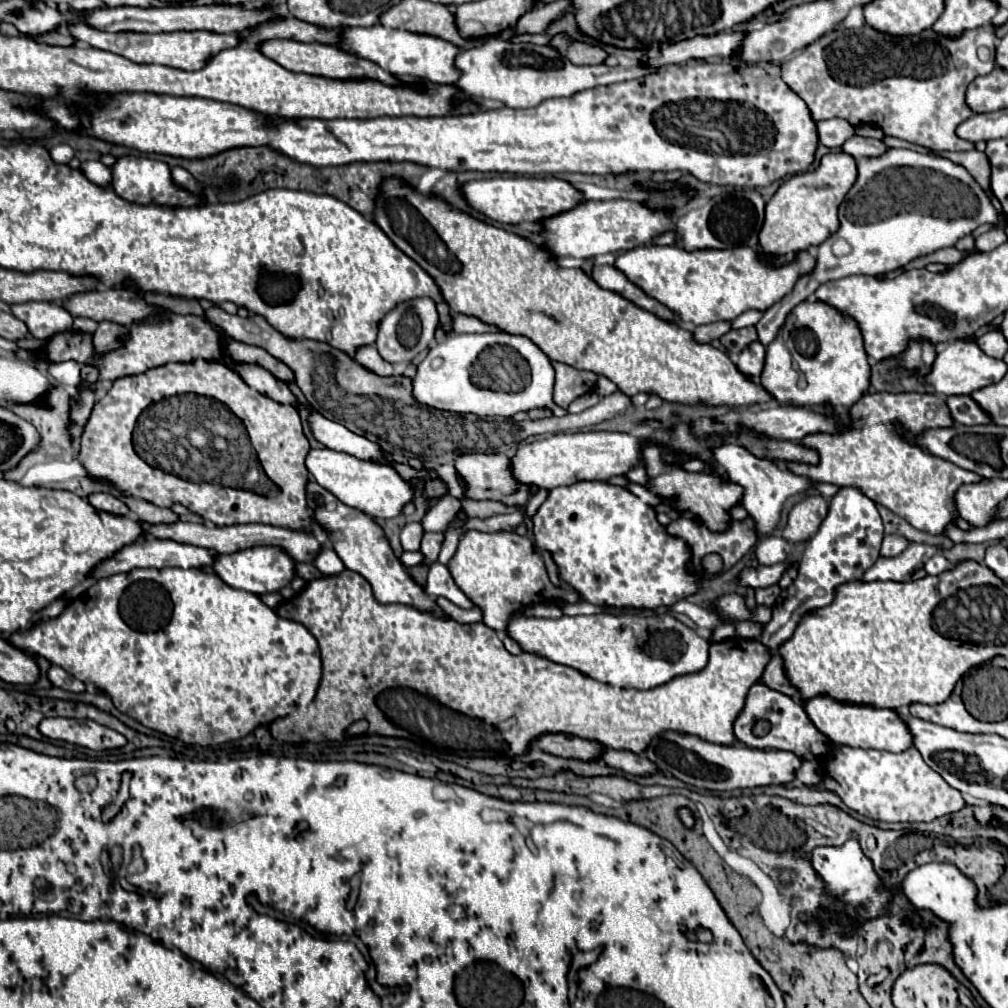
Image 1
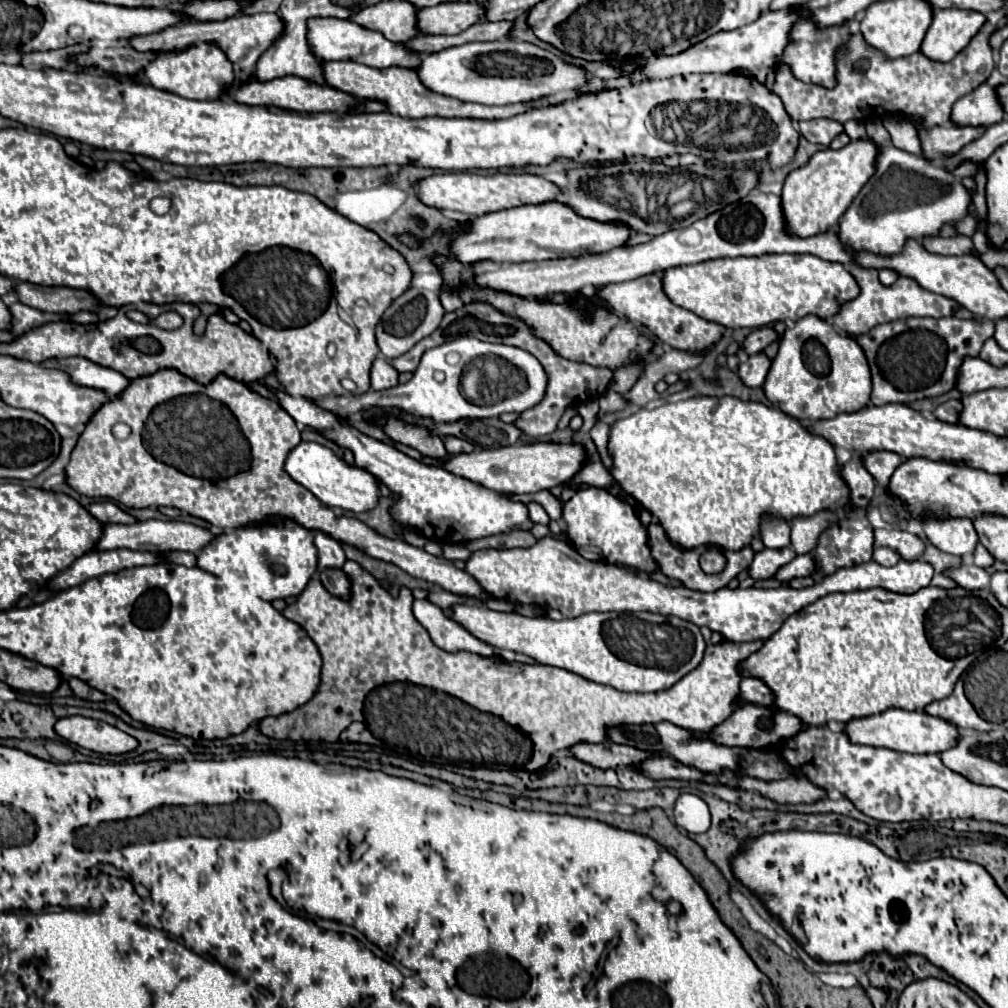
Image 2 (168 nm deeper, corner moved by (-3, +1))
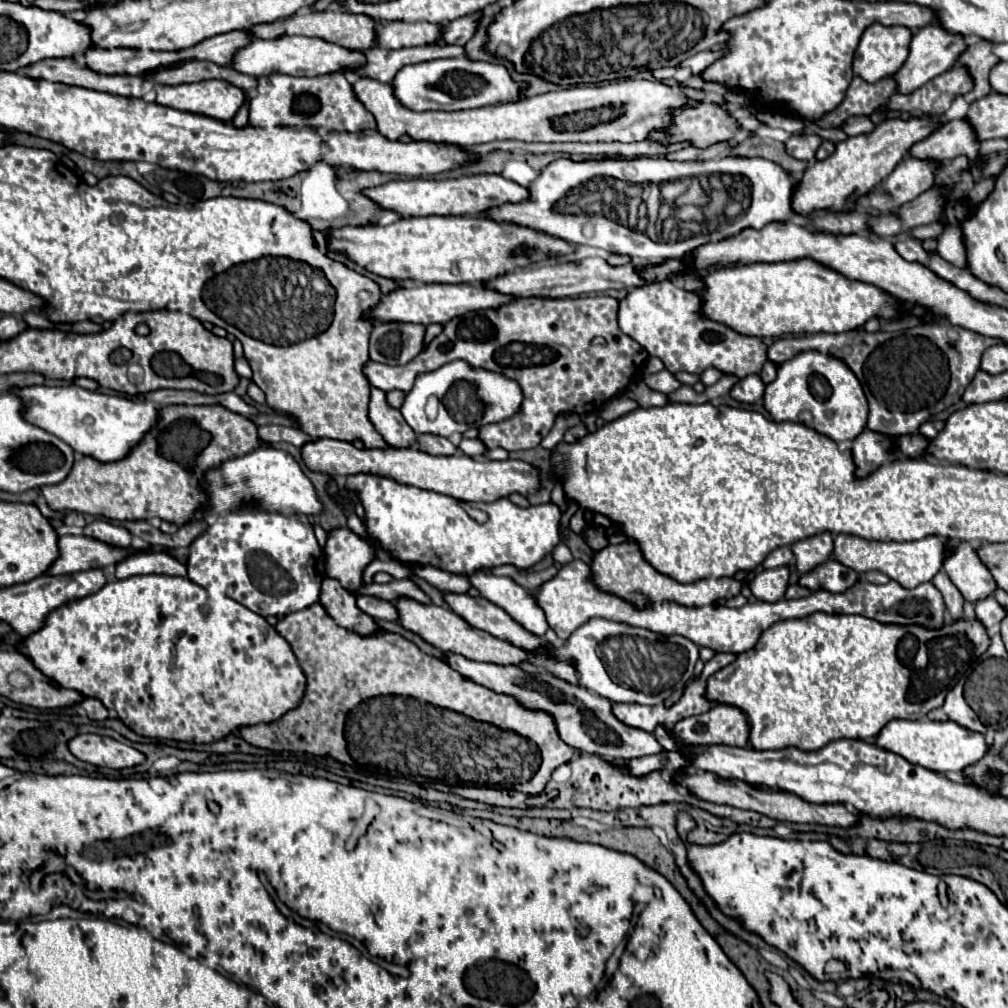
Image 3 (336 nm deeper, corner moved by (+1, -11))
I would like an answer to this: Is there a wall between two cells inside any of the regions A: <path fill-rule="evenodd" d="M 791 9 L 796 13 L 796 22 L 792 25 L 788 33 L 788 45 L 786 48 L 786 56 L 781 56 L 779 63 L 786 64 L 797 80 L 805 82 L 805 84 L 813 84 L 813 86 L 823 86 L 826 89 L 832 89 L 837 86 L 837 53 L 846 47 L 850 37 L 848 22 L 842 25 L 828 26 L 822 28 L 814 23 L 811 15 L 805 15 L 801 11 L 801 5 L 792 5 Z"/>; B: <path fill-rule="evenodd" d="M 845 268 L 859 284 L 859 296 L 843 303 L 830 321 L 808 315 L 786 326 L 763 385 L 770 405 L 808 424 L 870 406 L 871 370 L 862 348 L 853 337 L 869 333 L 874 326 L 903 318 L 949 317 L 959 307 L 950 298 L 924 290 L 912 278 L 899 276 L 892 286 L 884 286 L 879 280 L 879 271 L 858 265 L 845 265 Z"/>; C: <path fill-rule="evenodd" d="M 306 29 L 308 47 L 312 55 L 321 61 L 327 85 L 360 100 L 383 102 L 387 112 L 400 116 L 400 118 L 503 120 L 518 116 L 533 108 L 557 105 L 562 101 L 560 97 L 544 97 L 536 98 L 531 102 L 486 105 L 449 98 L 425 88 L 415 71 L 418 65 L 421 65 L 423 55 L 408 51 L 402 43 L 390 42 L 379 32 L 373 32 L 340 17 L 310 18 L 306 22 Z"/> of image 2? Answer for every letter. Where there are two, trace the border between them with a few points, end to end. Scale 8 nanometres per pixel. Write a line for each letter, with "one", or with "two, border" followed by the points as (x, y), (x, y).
A: one
B: two, border (831, 321), (832, 326), (837, 331), (852, 337)
C: two, border (321, 61), (351, 60), (372, 67), (402, 65), (414, 69)

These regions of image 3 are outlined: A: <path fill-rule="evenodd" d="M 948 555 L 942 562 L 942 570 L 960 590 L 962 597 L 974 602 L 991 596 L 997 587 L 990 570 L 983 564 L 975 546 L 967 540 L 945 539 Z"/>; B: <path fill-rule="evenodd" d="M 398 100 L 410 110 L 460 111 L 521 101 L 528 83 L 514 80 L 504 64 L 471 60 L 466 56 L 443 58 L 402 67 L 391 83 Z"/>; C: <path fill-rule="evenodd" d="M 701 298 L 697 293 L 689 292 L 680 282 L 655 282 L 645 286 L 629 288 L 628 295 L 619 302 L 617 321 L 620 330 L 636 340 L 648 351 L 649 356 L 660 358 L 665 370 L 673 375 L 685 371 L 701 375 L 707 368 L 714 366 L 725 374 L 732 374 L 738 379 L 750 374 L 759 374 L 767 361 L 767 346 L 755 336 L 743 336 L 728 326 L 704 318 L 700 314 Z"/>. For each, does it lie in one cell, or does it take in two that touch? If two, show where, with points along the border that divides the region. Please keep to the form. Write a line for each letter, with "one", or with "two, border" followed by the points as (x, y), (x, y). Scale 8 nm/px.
A: one
B: one
C: one

